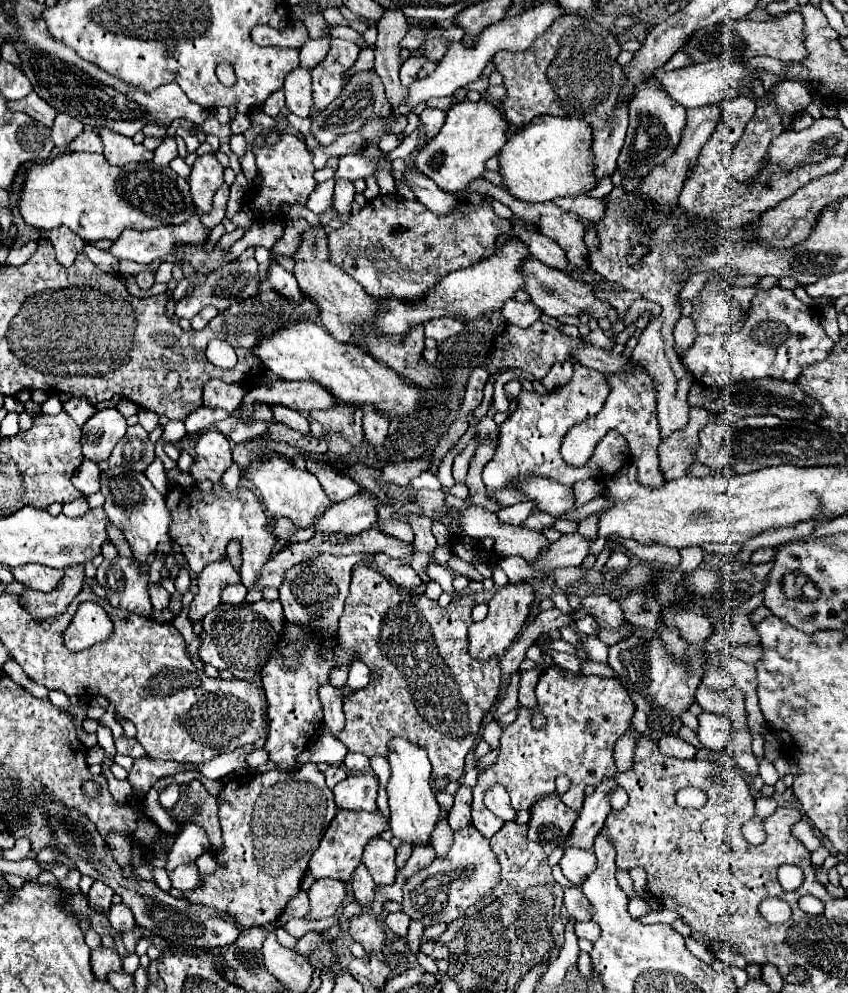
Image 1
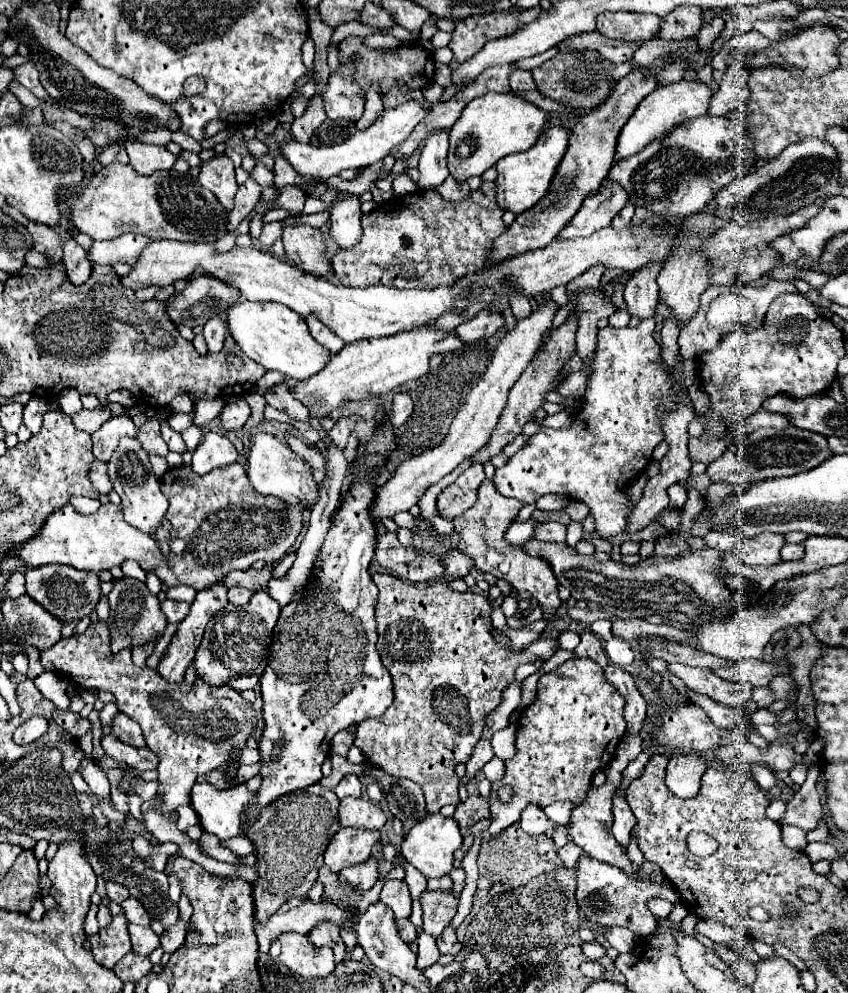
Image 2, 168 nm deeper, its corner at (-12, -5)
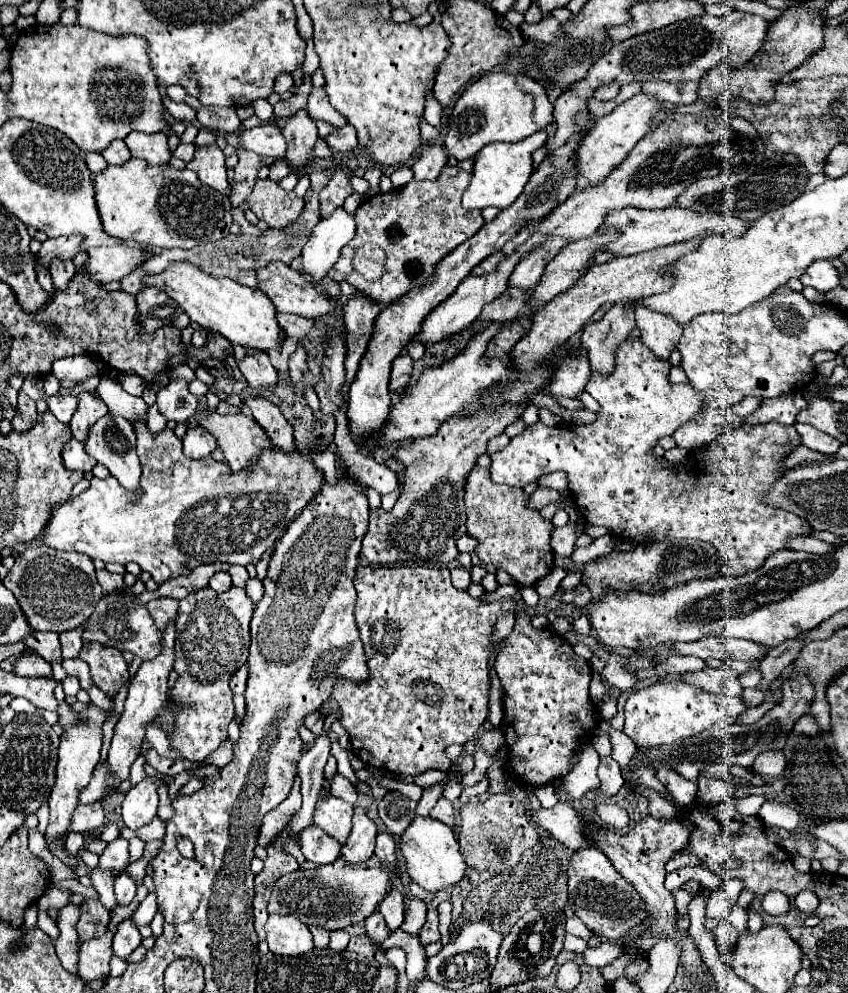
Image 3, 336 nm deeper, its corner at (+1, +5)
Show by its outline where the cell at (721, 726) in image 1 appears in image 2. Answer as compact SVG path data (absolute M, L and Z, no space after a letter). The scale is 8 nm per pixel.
M695 691L689 693L689 701L703 707L703 711L707 711L707 715L711 715L711 721L715 721L715 725L719 725L723 729L733 729L737 725L739 713L743 711L743 707L738 709L727 707L727 705L721 705L721 703L713 701L711 697L695 693Z

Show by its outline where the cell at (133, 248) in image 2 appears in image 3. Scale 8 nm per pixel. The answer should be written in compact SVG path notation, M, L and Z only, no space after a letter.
M70 235L70 237L54 237L54 239L48 239L42 243L42 249L38 251L38 259L48 267L50 261L54 257L58 259L72 259L76 253L84 251L82 249L82 237L78 235Z

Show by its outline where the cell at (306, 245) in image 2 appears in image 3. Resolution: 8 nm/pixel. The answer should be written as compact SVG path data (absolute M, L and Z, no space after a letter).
M256 179L254 191L248 197L250 209L258 219L266 221L274 229L284 229L292 225L304 209L304 201L293 191L282 189L270 179Z

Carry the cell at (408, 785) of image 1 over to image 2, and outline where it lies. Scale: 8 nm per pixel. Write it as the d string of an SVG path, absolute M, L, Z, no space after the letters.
M427 813L427 817L423 821L419 821L419 825L415 825L411 829L411 835L407 835L407 839L401 843L401 855L427 879L431 877L443 877L449 875L449 871L453 869L453 853L461 847L463 837L459 833L457 823L451 817L443 817L439 813Z

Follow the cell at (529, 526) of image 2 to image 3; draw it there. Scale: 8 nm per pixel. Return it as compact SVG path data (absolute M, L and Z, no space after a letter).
M536 489L532 495L530 495L530 501L528 501L528 507L530 509L540 509L544 505L550 503L550 489Z

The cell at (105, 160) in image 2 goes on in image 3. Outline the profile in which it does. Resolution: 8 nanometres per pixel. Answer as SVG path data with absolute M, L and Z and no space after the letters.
M122 139L118 141L112 141L104 151L102 151L102 157L110 163L110 165L120 165L124 161L130 159L130 151L126 147L126 143Z

